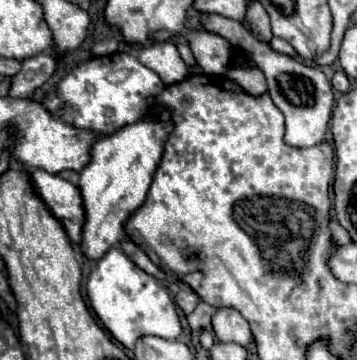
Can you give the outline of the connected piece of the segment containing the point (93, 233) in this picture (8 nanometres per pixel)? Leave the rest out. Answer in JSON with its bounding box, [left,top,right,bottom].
[79,113,171,261]

